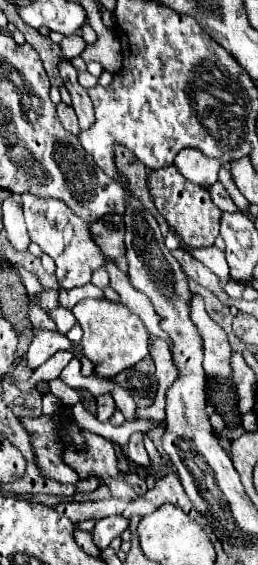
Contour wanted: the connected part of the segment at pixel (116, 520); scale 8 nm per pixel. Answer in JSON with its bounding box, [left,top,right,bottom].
[92,515,128,549]

